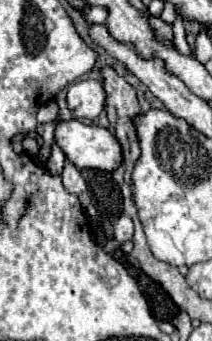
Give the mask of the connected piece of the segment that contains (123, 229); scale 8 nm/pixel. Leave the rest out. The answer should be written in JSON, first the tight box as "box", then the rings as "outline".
{"box":[114,216,134,244],"outline":[[[120,216],[116,220],[116,224],[114,224],[114,238],[120,244],[124,244],[124,242],[132,240],[132,236],[134,236],[134,224],[132,224],[132,220],[128,216]]]}

